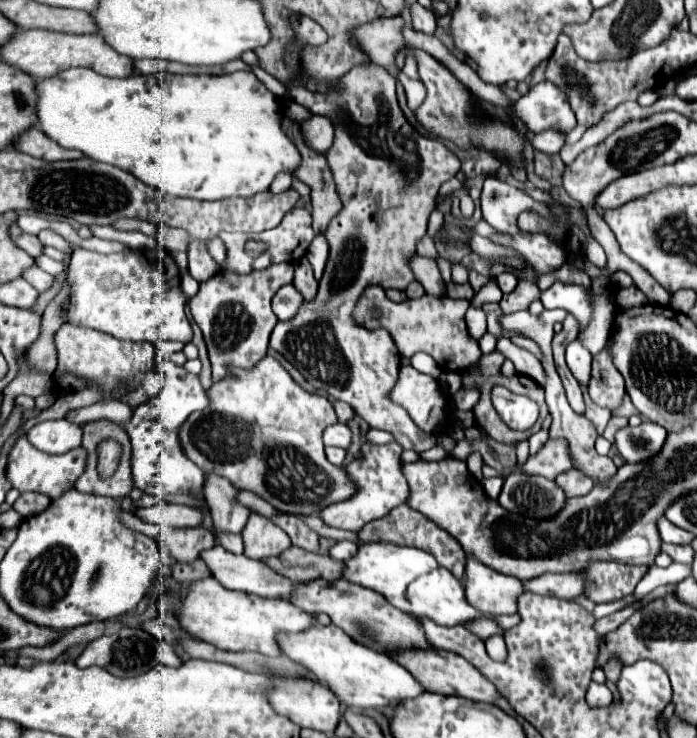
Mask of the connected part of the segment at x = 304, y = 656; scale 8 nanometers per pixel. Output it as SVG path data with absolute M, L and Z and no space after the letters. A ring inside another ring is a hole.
M316 625L314 629L306 629L302 633L278 633L278 647L290 661L310 669L314 677L328 685L332 693L338 697L342 711L346 709L380 709L386 711L394 707L398 701L412 699L424 693L422 685L392 657L382 657L382 653L374 653L374 649L366 649L350 639L336 625Z

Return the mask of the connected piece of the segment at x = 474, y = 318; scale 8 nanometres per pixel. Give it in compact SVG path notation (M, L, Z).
M470 305L468 313L466 313L466 325L468 325L468 331L474 339L480 339L484 333L486 333L486 315L480 307L474 307Z

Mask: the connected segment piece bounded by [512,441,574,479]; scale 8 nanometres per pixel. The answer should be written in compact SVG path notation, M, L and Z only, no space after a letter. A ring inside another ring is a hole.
M546 441L544 447L542 447L536 455L530 455L524 465L518 465L518 463L516 463L512 469L514 469L514 471L522 471L522 473L526 473L526 475L542 475L542 477L546 477L546 479L556 479L560 473L564 473L564 471L568 471L568 469L572 469L572 467L574 467L574 465L572 465L572 461L570 461L570 451L566 449L566 441Z

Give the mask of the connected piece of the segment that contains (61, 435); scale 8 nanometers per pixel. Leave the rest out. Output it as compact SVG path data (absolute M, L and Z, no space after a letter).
M66 419L42 421L32 425L26 431L26 437L30 445L34 445L38 451L60 455L82 445L82 427Z

